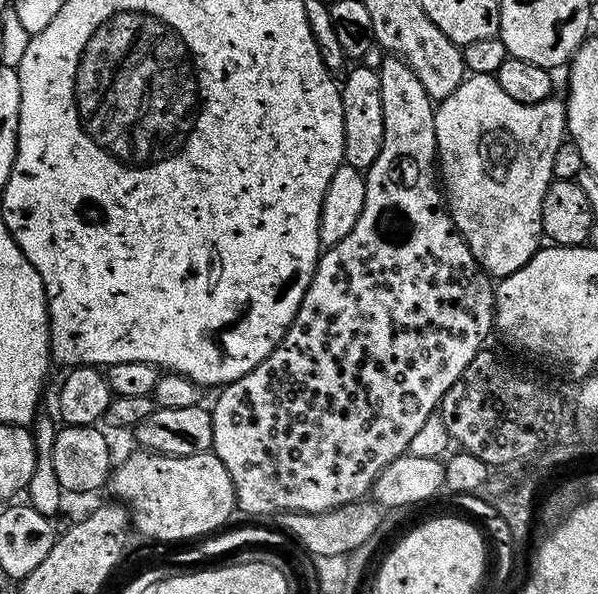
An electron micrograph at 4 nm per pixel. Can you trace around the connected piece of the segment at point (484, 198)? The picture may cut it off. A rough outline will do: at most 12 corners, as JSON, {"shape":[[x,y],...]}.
{"shape":[[468,78],[435,117],[455,226],[492,280],[544,242],[558,97]]}

